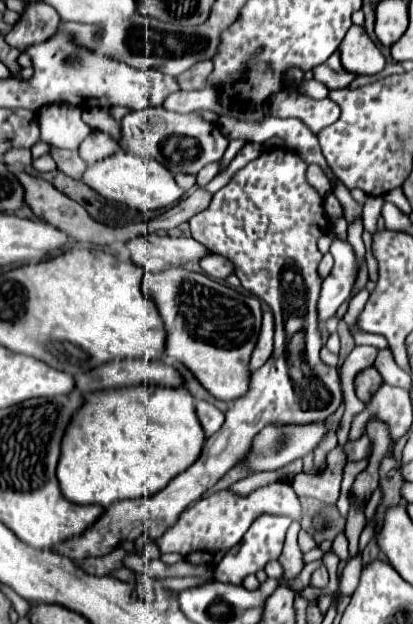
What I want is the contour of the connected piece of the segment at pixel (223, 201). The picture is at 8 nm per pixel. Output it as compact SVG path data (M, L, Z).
M282 147L264 151L258 159L240 169L226 187L214 193L212 203L190 219L190 229L196 241L232 259L236 265L234 273L240 277L242 287L272 307L276 321L274 351L270 359L252 373L250 391L232 403L222 429L208 437L192 467L174 477L166 489L152 497L114 503L88 533L82 533L72 545L64 545L64 549L54 549L72 561L108 555L120 543L140 539L144 533L154 541L160 539L190 503L198 501L220 477L244 459L256 435L266 425L284 427L324 421L342 401L338 371L320 359L322 335L318 329L316 303L322 287L322 277L318 275L322 255L316 241L328 233L330 221L324 215L320 193L306 181L306 163L294 151Z

